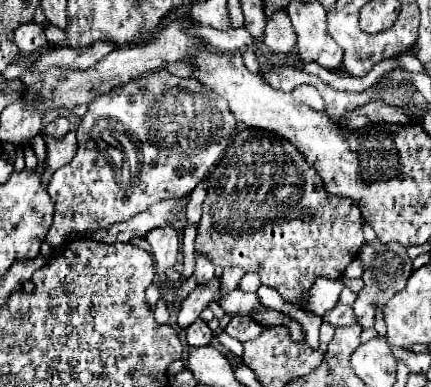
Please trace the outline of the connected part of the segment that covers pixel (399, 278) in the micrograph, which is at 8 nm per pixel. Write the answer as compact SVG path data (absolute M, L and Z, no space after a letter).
M375 241L375 243L369 243L369 245L363 245L361 253L359 253L363 265L365 265L365 271L363 271L363 279L365 279L365 289L361 291L361 295L357 297L355 301L355 315L357 315L357 323L361 327L373 327L373 321L375 321L375 307L379 303L387 303L397 291L401 291L411 275L411 259L407 257L405 253L405 247L403 245L397 245L397 243L381 243L381 241Z

